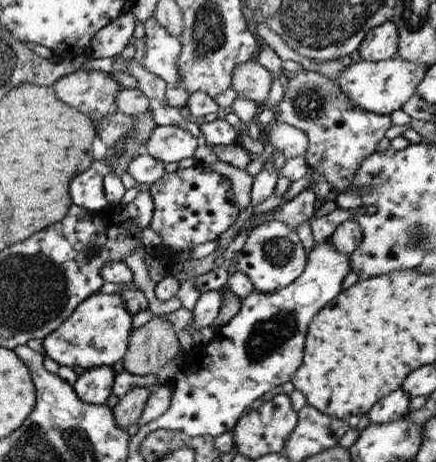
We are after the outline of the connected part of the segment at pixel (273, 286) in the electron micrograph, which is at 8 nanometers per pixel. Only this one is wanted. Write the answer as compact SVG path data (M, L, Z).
M281 221L263 222L250 230L241 251L236 254L239 272L245 273L255 290L272 292L291 285L307 265L307 255L299 236Z

